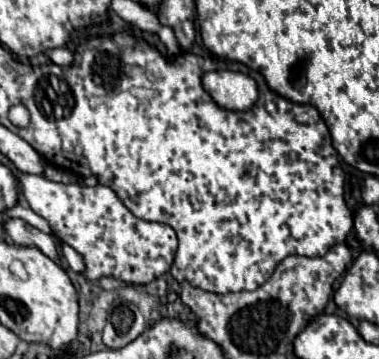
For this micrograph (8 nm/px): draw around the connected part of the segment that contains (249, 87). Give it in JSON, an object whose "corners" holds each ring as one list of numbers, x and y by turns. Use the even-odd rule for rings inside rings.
{"corners":[[204,72,204,90,220,104,220,108,232,108,246,112,258,100,256,82,240,72]]}

